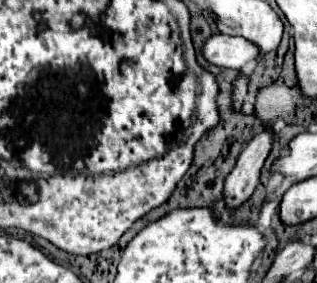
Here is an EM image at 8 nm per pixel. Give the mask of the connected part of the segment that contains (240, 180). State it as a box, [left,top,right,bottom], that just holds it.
[224,126,274,208]

